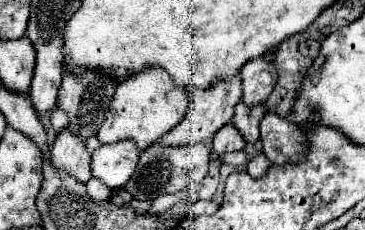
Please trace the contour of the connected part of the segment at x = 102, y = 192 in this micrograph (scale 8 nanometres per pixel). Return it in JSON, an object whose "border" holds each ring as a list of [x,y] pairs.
{"border":[[[94,177],[86,183],[86,189],[88,189],[88,197],[90,197],[94,203],[104,203],[104,201],[108,201],[110,195],[112,195],[112,191],[108,191],[108,187],[104,187],[104,183],[98,181],[98,179],[94,179]]]}

